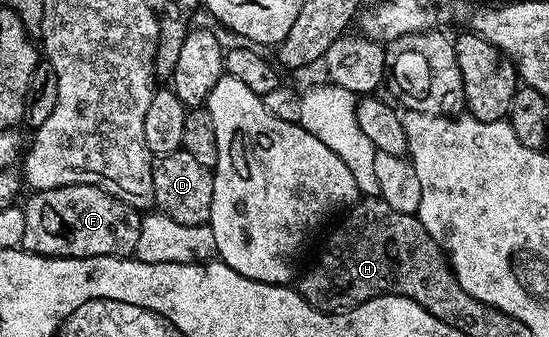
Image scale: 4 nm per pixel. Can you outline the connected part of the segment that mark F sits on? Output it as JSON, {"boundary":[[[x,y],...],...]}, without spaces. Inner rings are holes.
{"boundary":[[[71,184],[32,192],[29,197],[22,204],[23,251],[66,260],[85,260],[91,256],[128,258],[133,255],[138,244],[141,213],[106,190],[89,184]]]}

